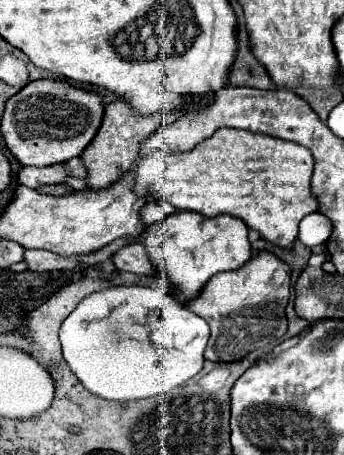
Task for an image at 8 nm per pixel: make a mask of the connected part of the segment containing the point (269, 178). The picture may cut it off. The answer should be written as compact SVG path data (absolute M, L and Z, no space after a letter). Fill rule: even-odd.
M218 129L210 139L206 139L204 143L200 143L194 151L188 151L188 153L174 153L174 155L166 155L164 151L154 151L152 155L148 155L146 159L140 159L138 167L136 167L136 193L138 195L148 195L150 199L166 199L166 201L172 201L174 207L178 211L196 211L196 213L202 213L206 217L216 217L216 215L222 215L222 213L228 213L228 215L234 215L234 217L240 217L246 227L254 229L260 233L260 237L276 247L282 247L282 249L294 249L294 241L298 237L298 223L302 221L302 217L310 215L310 213L316 213L318 211L318 199L316 195L312 195L312 187L310 187L310 177L312 177L312 167L314 167L314 159L310 155L310 151L302 145L296 145L296 143L290 143L290 141L282 141L282 139L276 139L276 137L268 137L268 135L258 135L258 133L248 133L248 131L236 131L236 129Z

